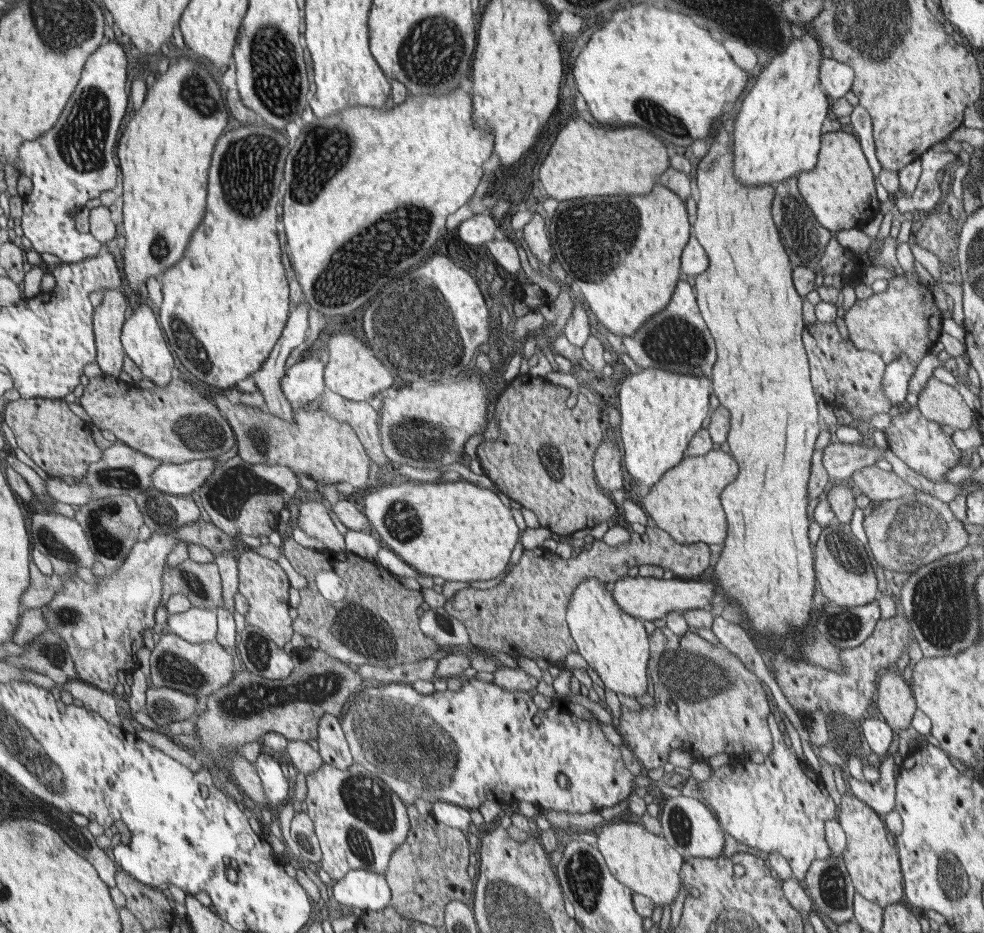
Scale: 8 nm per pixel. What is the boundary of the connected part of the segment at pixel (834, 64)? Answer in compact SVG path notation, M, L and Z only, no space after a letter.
M824 58L820 65L821 88L831 100L837 100L851 92L855 70L844 62L838 62L832 58Z

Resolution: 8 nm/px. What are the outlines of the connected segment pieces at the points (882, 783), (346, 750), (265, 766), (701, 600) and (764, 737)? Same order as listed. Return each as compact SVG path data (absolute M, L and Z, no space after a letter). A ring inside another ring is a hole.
M895 753L888 755L878 764L880 778L876 783L866 780L860 782L857 778L846 774L848 792L864 801L872 810L881 816L895 808L897 777L894 772Z
M326 714L318 721L318 752L326 764L346 770L353 765L353 756L338 718Z
M264 748L258 755L254 766L264 785L265 795L269 798L269 804L264 804L263 806L268 807L268 809L275 814L280 802L282 802L282 800L288 796L288 792L290 792L290 782L288 782L288 778L284 776L278 760L274 760L272 754L266 756Z
M625 576L615 582L613 589L614 600L618 606L629 613L630 616L637 617L640 620L656 620L664 618L669 612L684 610L694 610L702 608L710 611L713 598L716 596L716 584L713 582L702 582L697 579L674 578L672 580L654 579L650 577L629 577Z
M667 627L657 628L654 630L653 634L650 635L650 644L652 645L653 656L649 662L649 673L650 678L652 678L654 686L650 684L650 692L646 691L646 700L644 700L645 707L640 708L640 703L638 704L638 710L630 710L625 705L621 706L622 716L620 716L620 725L616 730L621 734L624 744L635 754L635 757L643 764L646 770L654 770L654 768L660 768L668 762L670 758L670 752L676 750L676 748L688 747L694 759L708 760L711 755L718 754L721 752L726 752L728 758L734 756L734 754L746 754L747 756L753 752L762 752L766 755L773 751L773 735L772 730L768 730L768 722L766 721L766 716L770 712L768 708L768 700L764 696L764 692L760 690L760 686L756 684L756 678L752 676L752 672L744 670L744 666L738 662L738 656L733 652L730 652L729 648L723 646L722 643L712 644L710 640L706 640L706 636L699 636L695 634L686 634L678 636L678 633L672 632ZM668 702L674 702L676 704L676 710L670 710ZM736 710L740 710L744 716L742 718L734 718Z

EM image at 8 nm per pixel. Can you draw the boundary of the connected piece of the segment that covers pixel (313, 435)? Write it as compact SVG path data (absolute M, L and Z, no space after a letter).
M214 393L212 395L213 403L221 408L226 420L233 425L234 433L237 433L238 442L238 457L252 466L267 465L286 466L294 471L296 475L306 474L307 477L320 484L336 484L340 482L347 482L358 490L362 486L368 484L368 472L370 472L370 460L366 456L366 450L357 433L352 429L352 425L336 420L324 411L308 410L300 408L294 410L292 422L282 420L279 416L274 416L273 413L268 413L259 402L251 404L241 404L236 406L228 401L224 395Z

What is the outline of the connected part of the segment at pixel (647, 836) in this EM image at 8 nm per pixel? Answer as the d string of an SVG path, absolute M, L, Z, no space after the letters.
M612 821L598 828L597 843L613 875L633 892L651 898L655 907L671 905L677 898L681 890L678 874L687 856L682 856L664 836L649 832L642 822Z

